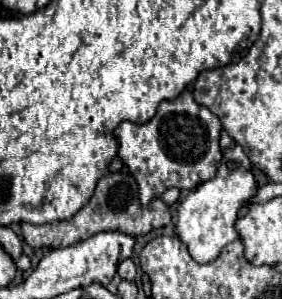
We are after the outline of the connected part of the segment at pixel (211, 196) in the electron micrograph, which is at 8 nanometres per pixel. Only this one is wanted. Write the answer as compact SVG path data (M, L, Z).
M233 145L223 151L223 159L219 163L217 175L213 179L201 183L193 191L189 191L189 195L179 201L175 235L181 243L187 245L189 255L197 263L201 263L201 265L211 263L225 245L233 243L239 237L239 233L233 227L237 221L237 211L257 191L257 183L255 183L251 169L253 169L253 165L251 165L247 153L239 145Z

